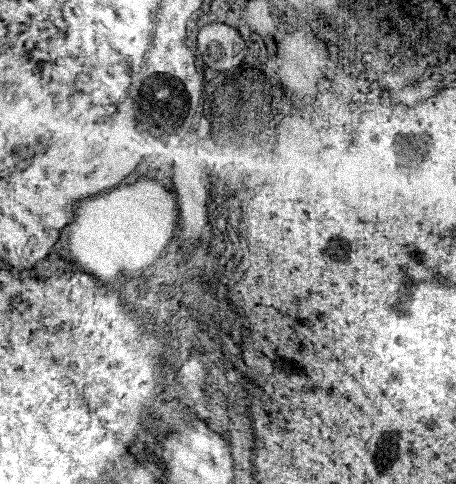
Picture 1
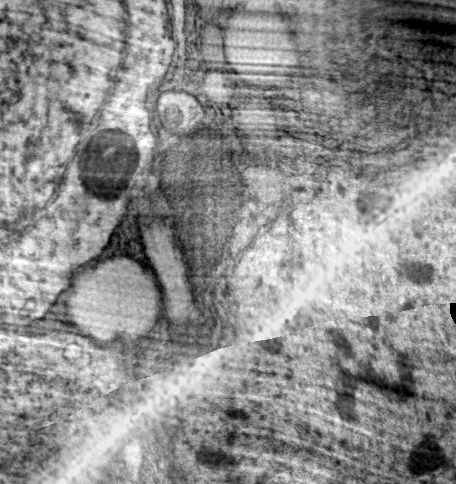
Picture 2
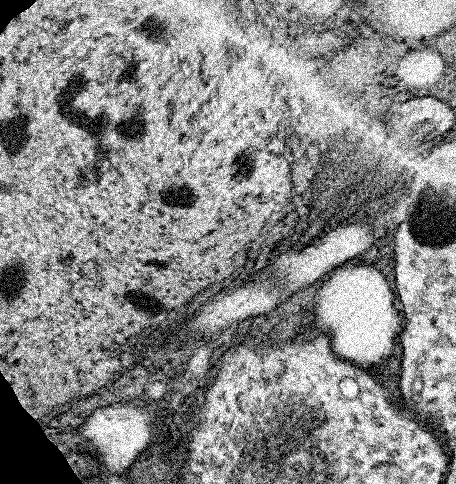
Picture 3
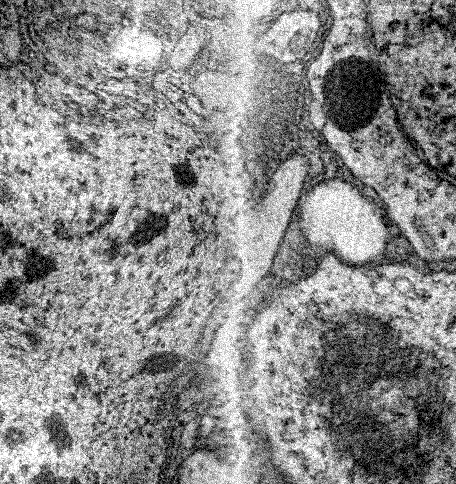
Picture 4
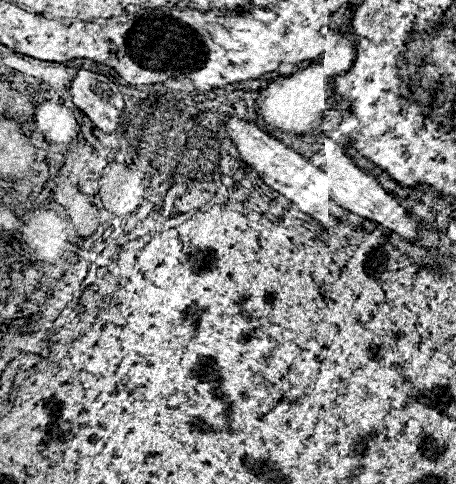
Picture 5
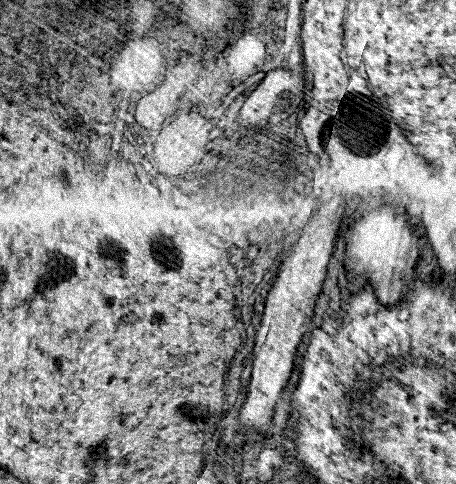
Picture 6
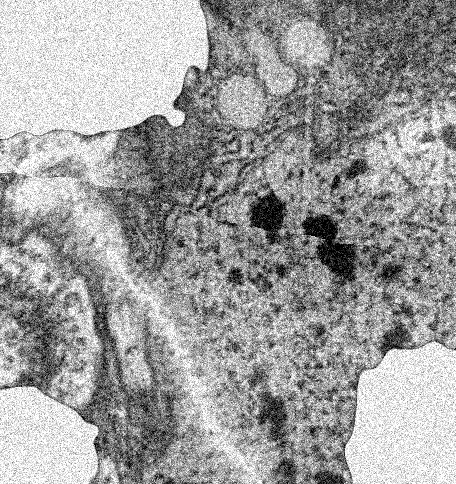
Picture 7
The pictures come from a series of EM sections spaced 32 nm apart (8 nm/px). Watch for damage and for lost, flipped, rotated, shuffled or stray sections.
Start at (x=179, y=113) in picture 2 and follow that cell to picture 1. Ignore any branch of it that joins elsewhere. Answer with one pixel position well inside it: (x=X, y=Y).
(x=221, y=46)

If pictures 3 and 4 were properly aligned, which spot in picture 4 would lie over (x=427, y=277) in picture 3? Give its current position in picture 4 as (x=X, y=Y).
(x=376, y=153)

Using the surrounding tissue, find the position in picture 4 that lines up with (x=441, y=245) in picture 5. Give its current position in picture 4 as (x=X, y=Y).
(x=179, y=413)

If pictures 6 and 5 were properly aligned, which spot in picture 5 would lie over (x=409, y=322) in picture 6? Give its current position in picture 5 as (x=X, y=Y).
(x=371, y=39)

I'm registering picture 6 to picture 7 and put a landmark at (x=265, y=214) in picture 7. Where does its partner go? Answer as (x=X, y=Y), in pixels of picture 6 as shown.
(x=167, y=252)

